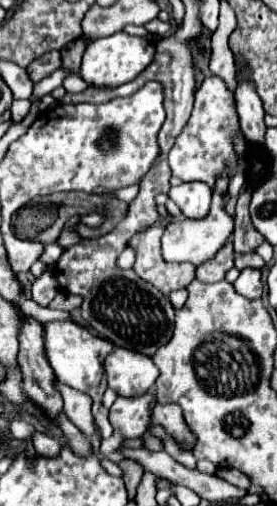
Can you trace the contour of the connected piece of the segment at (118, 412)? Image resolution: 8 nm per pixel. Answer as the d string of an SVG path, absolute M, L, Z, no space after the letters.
M149 390L139 398L123 398L119 396L111 410L109 410L109 420L115 428L113 436L109 440L103 440L101 444L101 454L109 456L113 454L119 446L121 440L127 438L141 438L143 432L149 426L151 420L151 404L155 402L155 392Z

